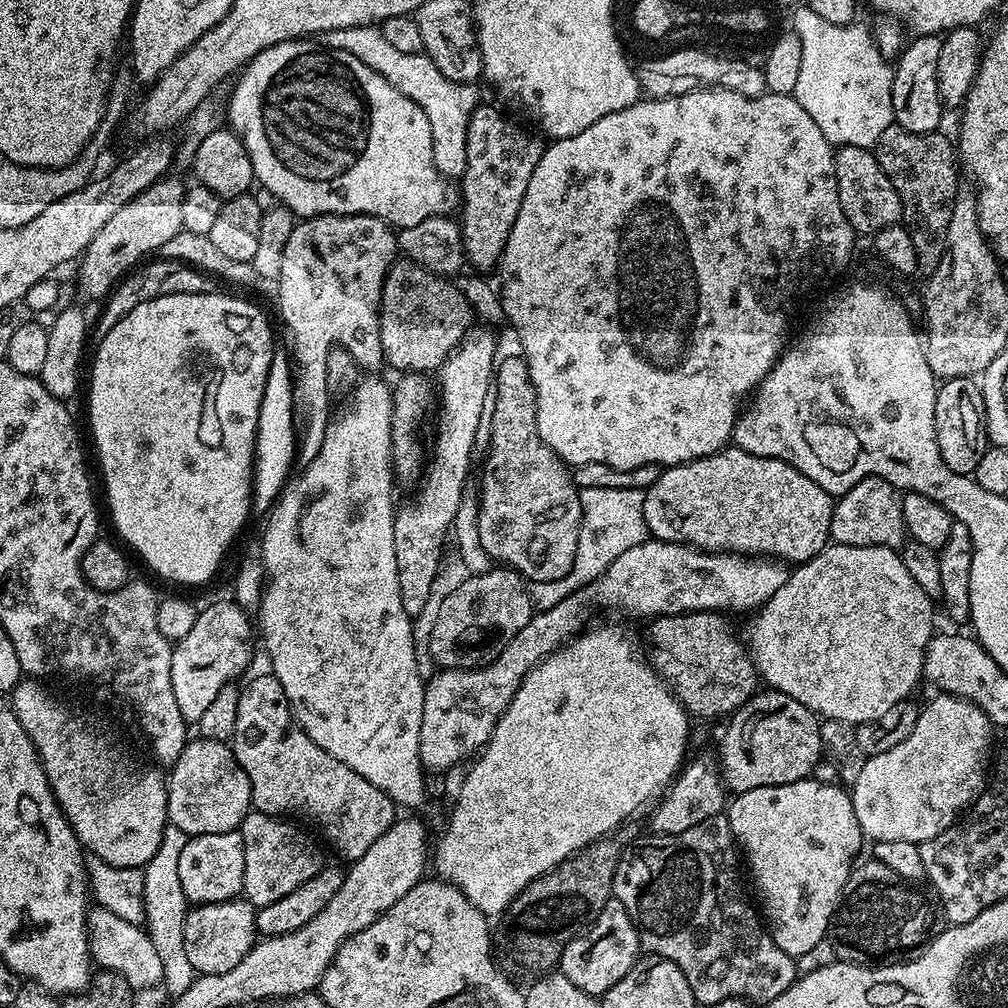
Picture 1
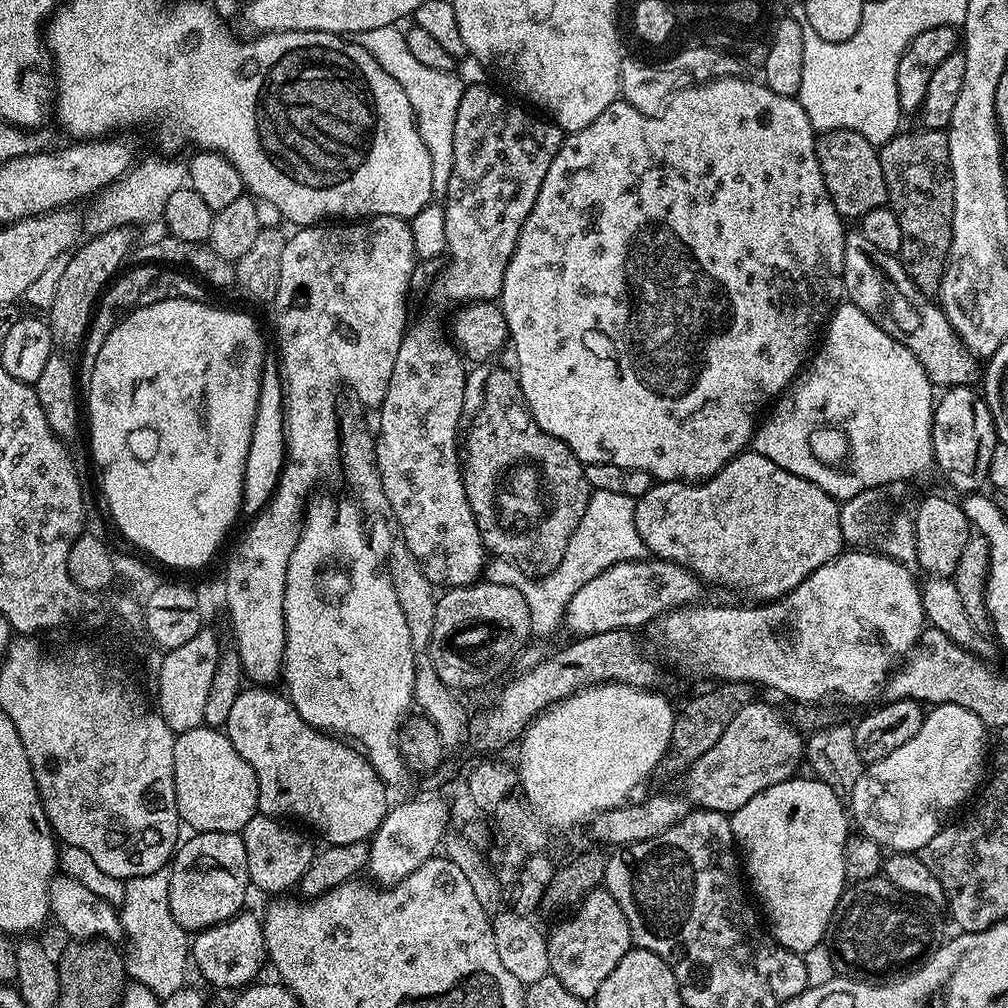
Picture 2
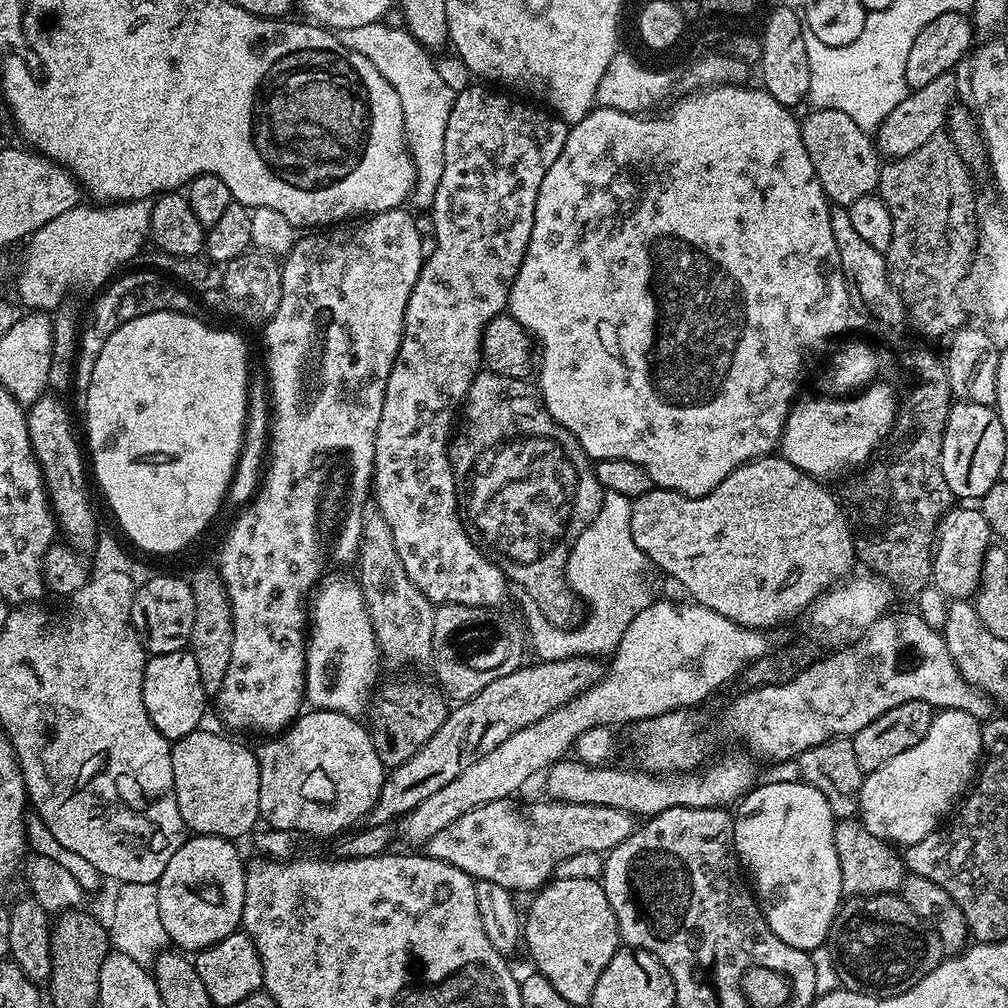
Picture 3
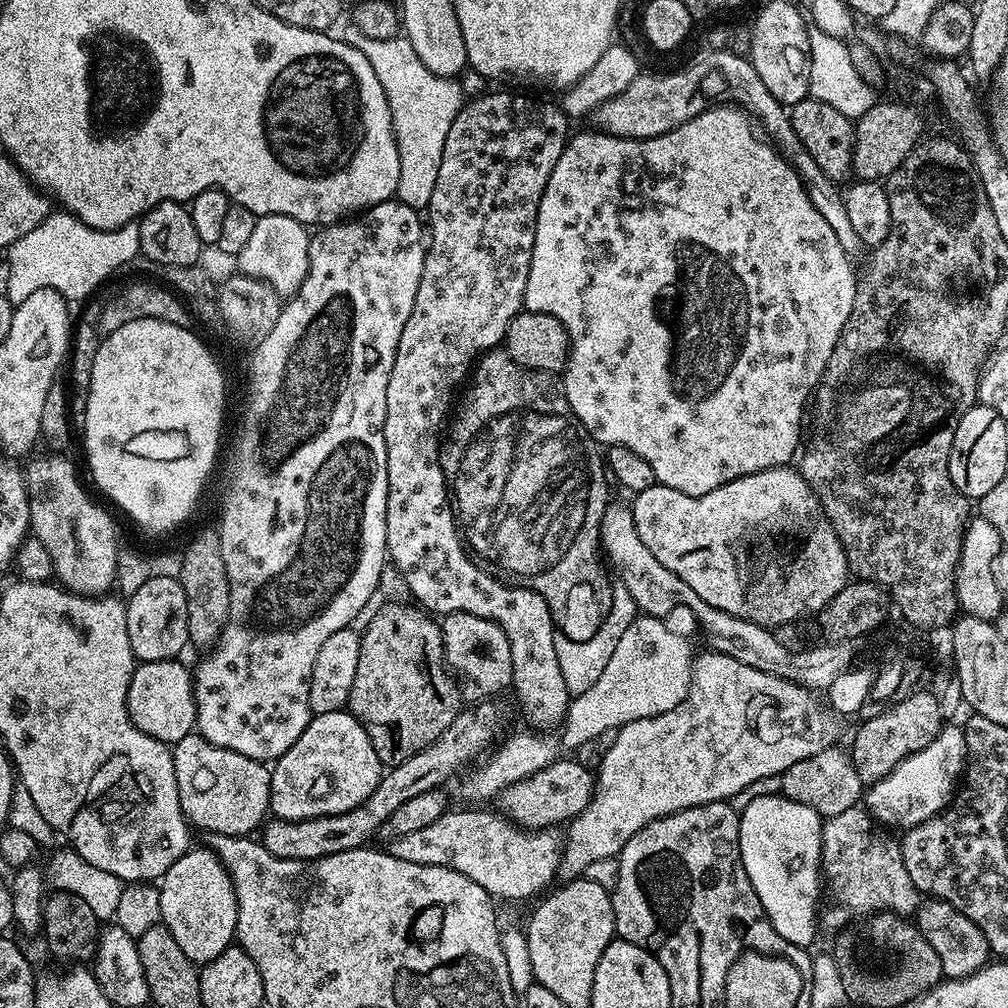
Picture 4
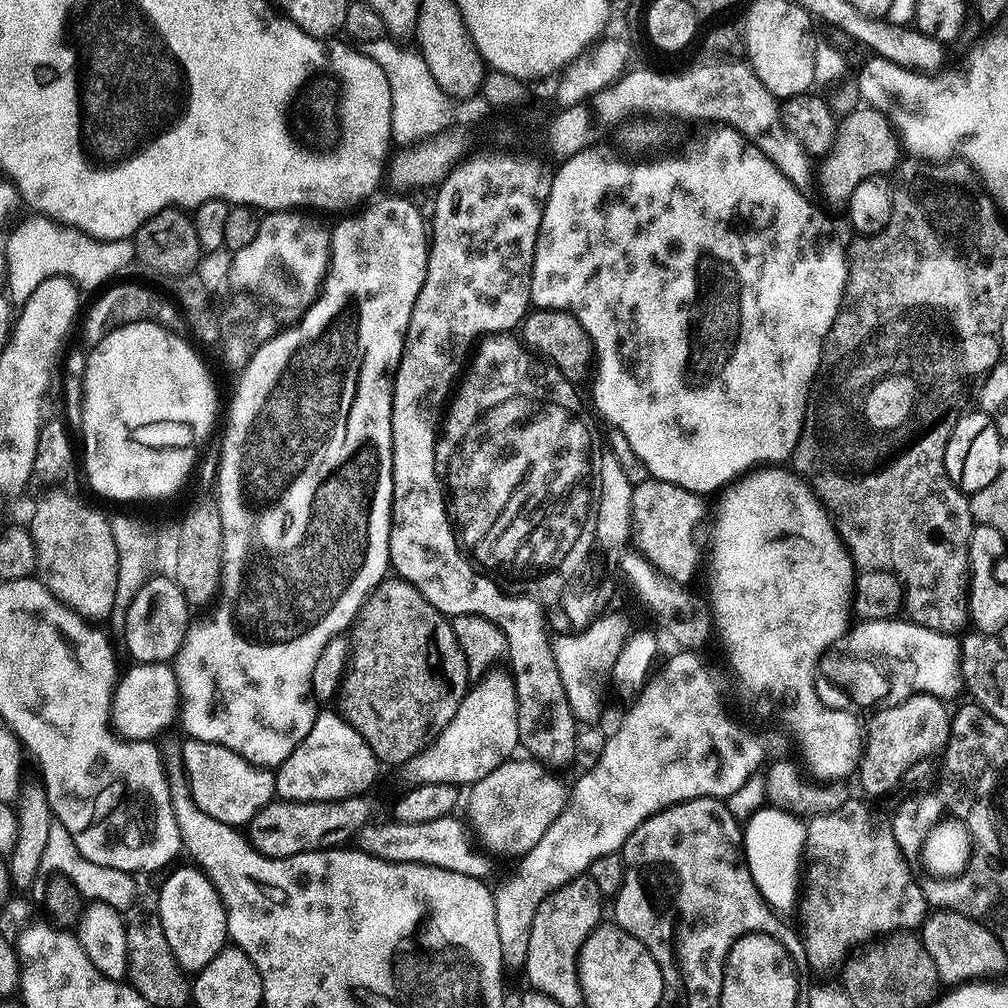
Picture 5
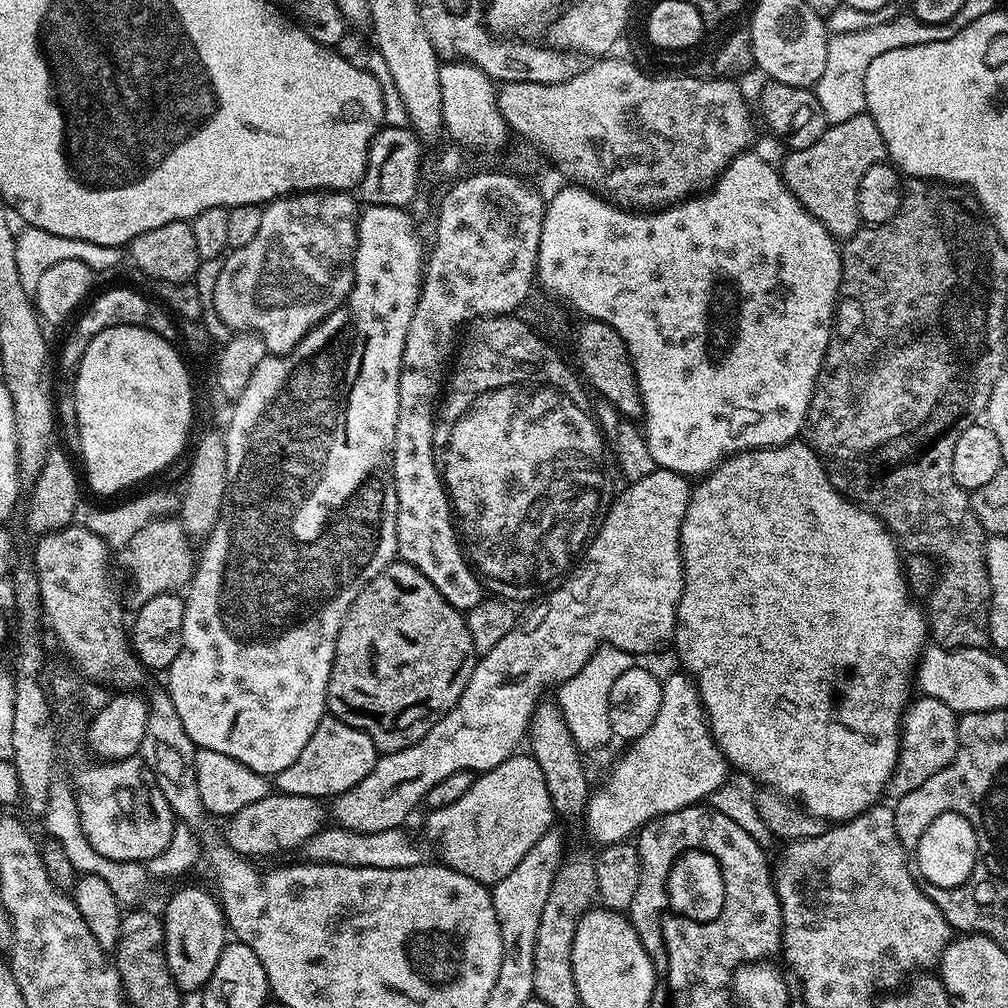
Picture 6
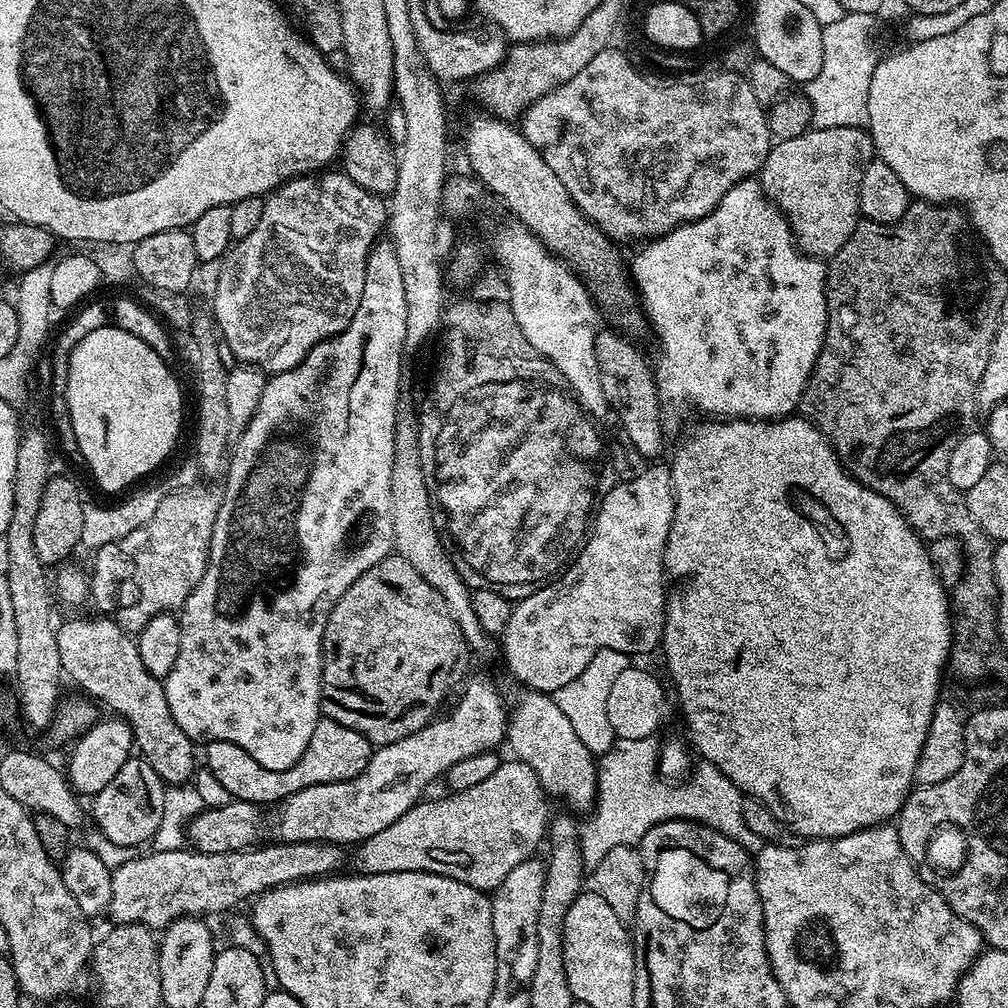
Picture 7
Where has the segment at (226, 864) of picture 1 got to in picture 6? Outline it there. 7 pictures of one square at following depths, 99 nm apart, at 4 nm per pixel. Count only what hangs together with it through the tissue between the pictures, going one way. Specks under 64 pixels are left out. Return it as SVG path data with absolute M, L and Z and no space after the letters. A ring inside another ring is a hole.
M180 888L168 900L163 912L166 962L174 982L184 994L199 993L218 966L218 954L226 943L226 921L220 901L204 888Z

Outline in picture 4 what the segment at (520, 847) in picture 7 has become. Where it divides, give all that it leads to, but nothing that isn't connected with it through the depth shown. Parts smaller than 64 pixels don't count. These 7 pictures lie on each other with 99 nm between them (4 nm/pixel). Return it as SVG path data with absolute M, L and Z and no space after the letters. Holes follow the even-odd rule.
M561 758L550 766L538 770L506 786L498 797L499 811L521 828L535 830L567 825L590 802L594 787L593 769L576 760Z

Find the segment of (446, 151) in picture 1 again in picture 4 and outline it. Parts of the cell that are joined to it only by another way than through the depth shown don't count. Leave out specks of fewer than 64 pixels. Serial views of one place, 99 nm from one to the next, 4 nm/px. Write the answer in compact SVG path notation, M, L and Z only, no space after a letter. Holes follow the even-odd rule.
M353 22L347 28L342 33L344 43L354 46L354 50L362 53L366 62L374 66L374 74L378 74L378 82L382 82L382 90L390 106L400 163L395 199L417 210L427 209L430 194L434 194L434 182L438 182L446 134L450 134L454 118L466 103L465 94L455 79L426 70L422 58L418 58L414 46L410 46L403 35L373 39L362 34Z

